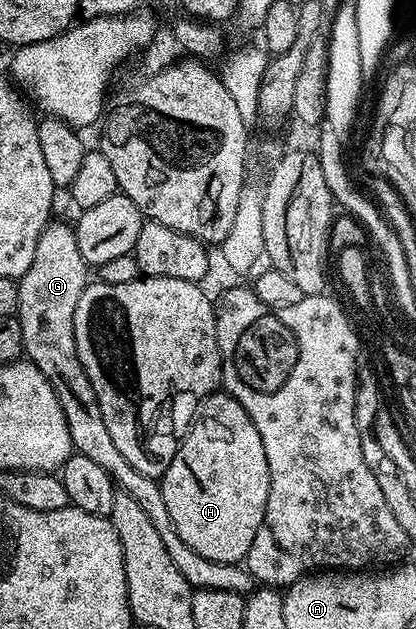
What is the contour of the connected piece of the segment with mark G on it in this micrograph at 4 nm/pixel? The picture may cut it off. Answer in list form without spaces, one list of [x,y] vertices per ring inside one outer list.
[[[58,221],[48,223],[47,228],[41,233],[41,237],[37,237],[33,265],[29,265],[29,269],[24,273],[22,279],[18,280],[17,318],[23,334],[23,355],[33,365],[37,365],[37,369],[41,369],[41,373],[45,373],[49,385],[53,385],[53,393],[57,393],[57,401],[61,405],[61,411],[65,413],[65,425],[69,425],[72,448],[78,454],[97,461],[97,465],[101,465],[101,469],[105,469],[105,473],[109,473],[116,488],[129,493],[129,497],[133,497],[133,501],[137,501],[137,505],[141,505],[141,509],[145,509],[149,522],[157,528],[161,541],[165,541],[165,549],[169,549],[169,557],[173,560],[173,565],[177,565],[181,577],[185,577],[185,581],[189,581],[189,585],[193,589],[235,591],[241,596],[246,596],[253,587],[251,572],[247,570],[246,566],[239,563],[209,561],[209,557],[201,557],[201,553],[193,553],[193,549],[189,549],[189,545],[185,545],[185,541],[181,541],[181,537],[177,537],[177,529],[173,529],[173,521],[170,519],[169,509],[165,505],[160,480],[145,477],[145,473],[137,473],[137,469],[133,469],[133,465],[129,465],[129,461],[125,461],[125,457],[121,457],[117,445],[113,445],[113,437],[109,437],[109,429],[105,429],[105,417],[101,417],[101,405],[97,405],[97,393],[93,393],[93,385],[89,385],[89,377],[85,373],[85,369],[81,365],[81,357],[77,353],[75,326],[73,325],[73,317],[77,313],[77,301],[81,301],[81,293],[87,288],[89,282],[87,271],[89,272],[89,264],[85,261],[85,257],[81,257],[81,249],[77,249],[74,226],[67,224],[66,227],[65,224],[58,223]]]

